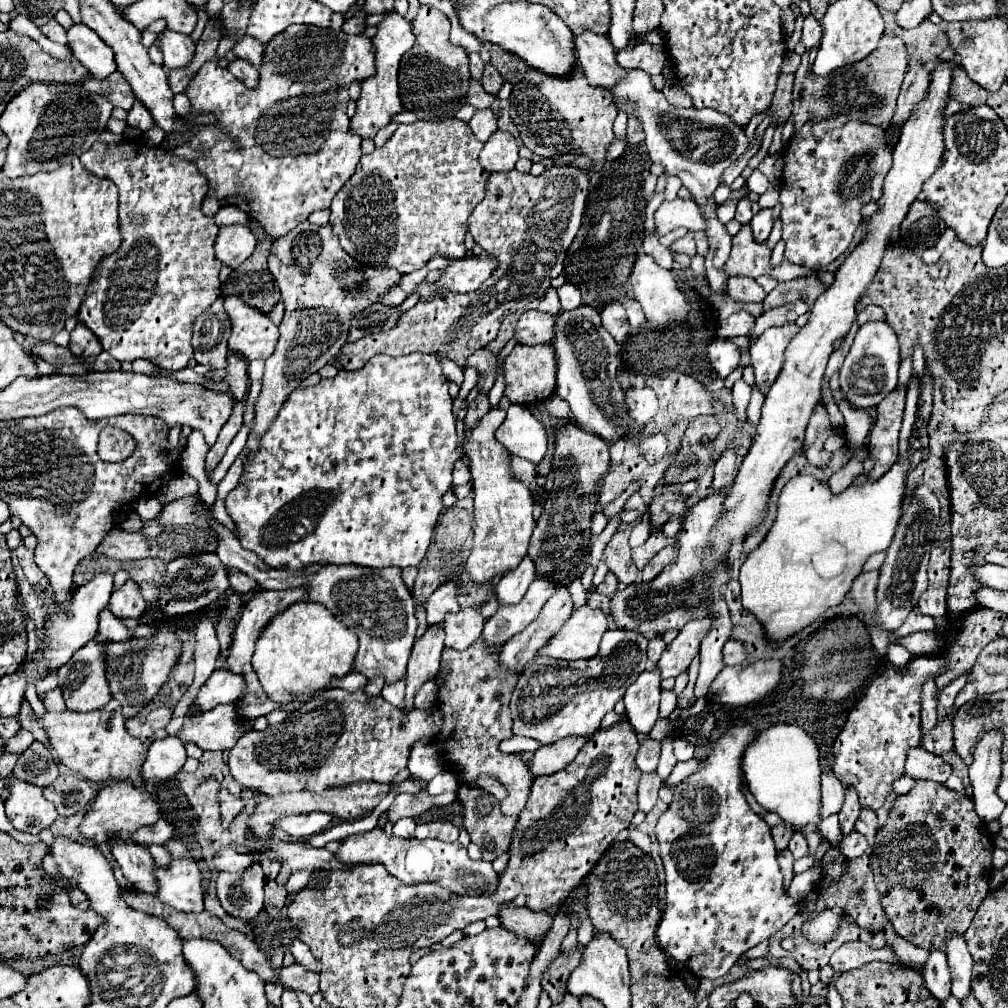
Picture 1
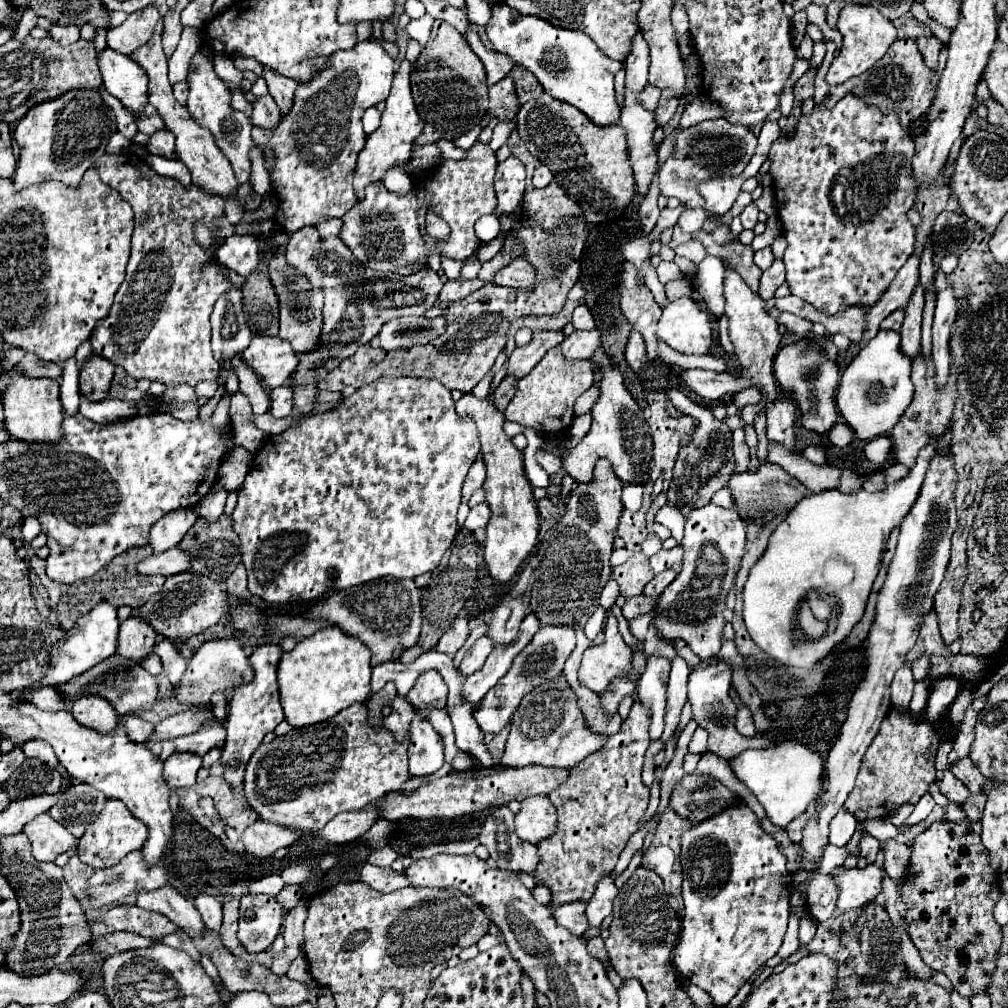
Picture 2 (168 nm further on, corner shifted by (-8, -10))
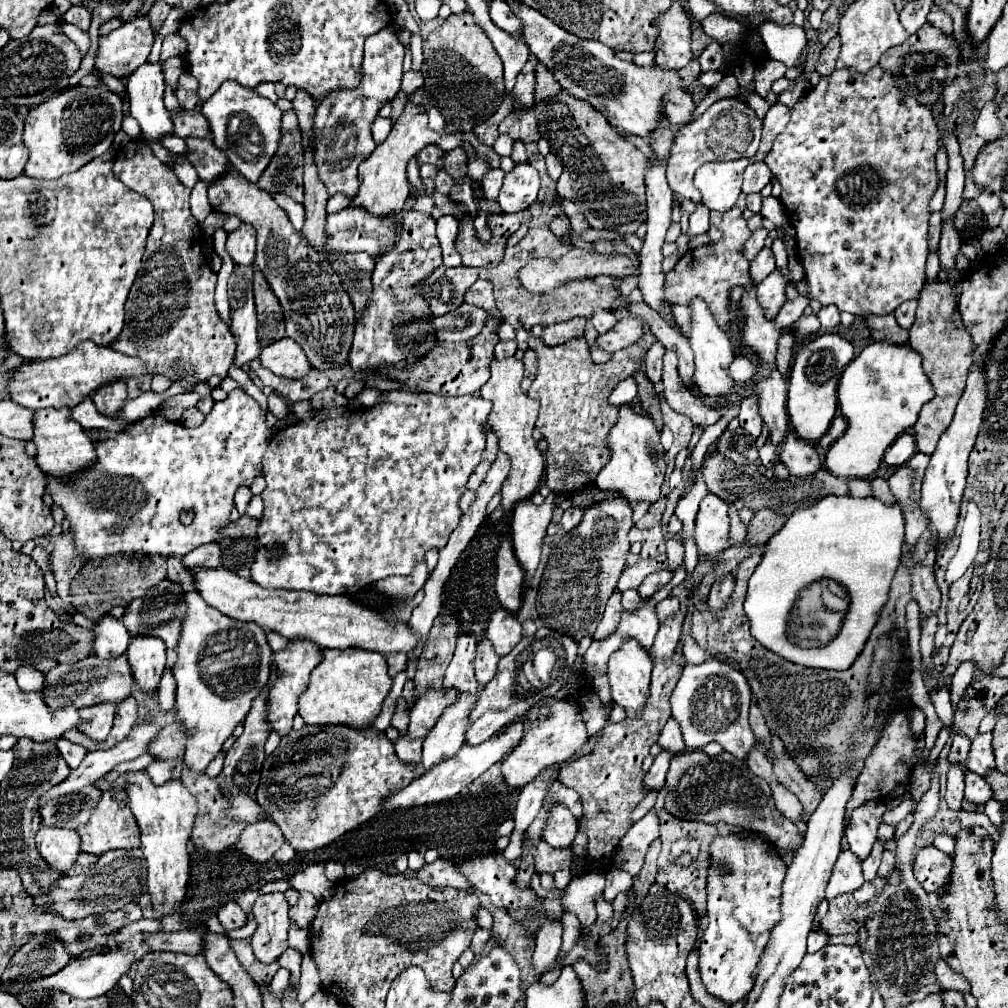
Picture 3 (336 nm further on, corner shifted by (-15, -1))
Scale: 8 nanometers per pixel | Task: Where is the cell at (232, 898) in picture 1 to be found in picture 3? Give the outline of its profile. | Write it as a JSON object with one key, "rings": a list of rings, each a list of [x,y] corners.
{"rings":[[[272,892],[272,894],[262,894],[254,902],[252,908],[252,918],[258,922],[256,932],[252,934],[252,950],[254,956],[268,964],[274,962],[286,948],[288,948],[288,902],[282,892]]]}

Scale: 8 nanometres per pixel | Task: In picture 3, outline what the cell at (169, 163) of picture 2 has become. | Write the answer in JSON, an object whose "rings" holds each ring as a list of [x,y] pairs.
{"rings":[[[198,180],[192,188],[192,194],[190,194],[190,210],[192,210],[192,216],[202,222],[210,212],[212,212],[212,206],[206,198],[206,188],[208,184],[204,184],[202,180]]]}

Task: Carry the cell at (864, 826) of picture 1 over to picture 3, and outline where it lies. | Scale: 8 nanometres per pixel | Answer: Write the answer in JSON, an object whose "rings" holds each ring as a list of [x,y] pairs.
{"rings":[[[924,846],[914,858],[914,876],[926,892],[938,892],[946,882],[952,868],[952,858],[934,846]]]}

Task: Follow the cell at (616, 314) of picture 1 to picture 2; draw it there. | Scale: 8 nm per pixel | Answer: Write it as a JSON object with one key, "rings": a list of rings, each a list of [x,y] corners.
{"rings":[[[631,331],[629,335],[625,359],[635,373],[639,373],[645,367],[645,341],[641,339],[641,335],[637,335],[637,331]]]}

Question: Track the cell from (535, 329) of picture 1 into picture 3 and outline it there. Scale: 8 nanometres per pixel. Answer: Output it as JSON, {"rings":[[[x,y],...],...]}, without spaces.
{"rings":[[[622,318],[608,334],[598,334],[596,344],[606,352],[616,352],[634,344],[642,336],[642,320],[640,318]]]}

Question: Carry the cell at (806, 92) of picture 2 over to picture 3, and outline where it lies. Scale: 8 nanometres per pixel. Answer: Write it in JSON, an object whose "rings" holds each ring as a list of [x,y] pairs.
{"rings":[[[834,36],[832,42],[828,42],[828,46],[824,46],[818,62],[816,62],[816,72],[824,78],[828,74],[832,74],[834,70],[834,62],[838,58],[838,52],[840,52],[840,38]]]}

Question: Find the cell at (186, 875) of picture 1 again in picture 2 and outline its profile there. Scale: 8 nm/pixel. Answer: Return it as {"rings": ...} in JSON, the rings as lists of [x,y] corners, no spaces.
{"rings":[[[199,893],[195,897],[195,907],[201,913],[205,927],[213,933],[219,933],[219,927],[221,927],[221,921],[223,921],[223,903],[219,901],[219,897]]]}

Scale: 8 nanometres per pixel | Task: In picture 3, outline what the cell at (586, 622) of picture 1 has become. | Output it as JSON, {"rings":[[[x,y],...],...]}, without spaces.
{"rings":[[[624,642],[624,646],[612,652],[608,660],[608,680],[614,704],[626,708],[628,716],[636,716],[646,702],[650,686],[652,660],[638,642]]]}

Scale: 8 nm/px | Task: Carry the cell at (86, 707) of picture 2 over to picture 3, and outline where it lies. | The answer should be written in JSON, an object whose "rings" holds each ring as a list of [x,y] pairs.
{"rings":[[[96,704],[88,708],[80,708],[80,718],[84,724],[80,724],[80,732],[88,734],[94,740],[104,740],[112,728],[116,716],[116,704]]]}

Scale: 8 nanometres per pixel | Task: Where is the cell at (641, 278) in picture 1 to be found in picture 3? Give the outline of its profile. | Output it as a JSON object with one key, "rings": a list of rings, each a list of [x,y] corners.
{"rings":[[[694,298],[692,304],[688,304],[688,308],[690,308],[690,334],[686,338],[688,338],[688,344],[690,344],[690,348],[694,352],[694,358],[696,358],[694,384],[698,386],[698,390],[702,394],[708,394],[708,396],[730,394],[736,382],[726,372],[728,364],[734,358],[728,334],[724,330],[720,330],[716,318],[712,316],[712,312],[708,310],[708,304],[702,298]]]}

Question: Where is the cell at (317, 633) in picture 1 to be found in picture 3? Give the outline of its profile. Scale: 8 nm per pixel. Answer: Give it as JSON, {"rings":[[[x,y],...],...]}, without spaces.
{"rings":[[[322,650],[322,660],[310,674],[308,690],[300,696],[298,714],[306,724],[346,724],[352,728],[370,726],[380,714],[382,700],[392,686],[386,668],[386,656],[374,650]]]}

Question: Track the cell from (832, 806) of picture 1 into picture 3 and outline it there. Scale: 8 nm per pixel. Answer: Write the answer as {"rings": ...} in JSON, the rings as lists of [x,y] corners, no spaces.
{"rings":[[[866,802],[864,806],[856,808],[848,820],[846,826],[846,840],[850,844],[850,850],[864,860],[872,844],[876,842],[876,830],[882,822],[882,814],[886,812],[886,806],[880,802]]]}

